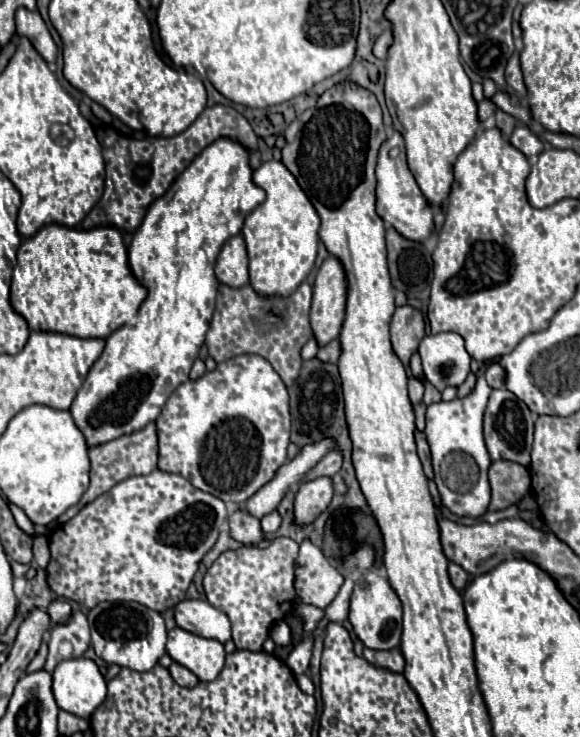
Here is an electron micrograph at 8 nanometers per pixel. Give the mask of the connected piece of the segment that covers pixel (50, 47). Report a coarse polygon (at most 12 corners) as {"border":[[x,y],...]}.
{"border":[[16,12],[16,34],[26,36],[46,62],[56,60],[48,26],[38,12]]}

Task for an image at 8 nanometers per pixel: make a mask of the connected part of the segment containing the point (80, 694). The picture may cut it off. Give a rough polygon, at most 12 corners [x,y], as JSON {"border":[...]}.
{"border":[[88,658],[52,672],[58,708],[90,718],[106,680]]}

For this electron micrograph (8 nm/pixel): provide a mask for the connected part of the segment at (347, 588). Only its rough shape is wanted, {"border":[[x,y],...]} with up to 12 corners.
{"border":[[346,578],[334,602],[326,608],[316,634],[324,632],[326,622],[347,619],[355,581]]}

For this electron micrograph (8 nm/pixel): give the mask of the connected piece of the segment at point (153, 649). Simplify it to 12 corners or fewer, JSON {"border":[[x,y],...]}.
{"border":[[140,602],[88,612],[96,656],[146,672],[166,654],[164,618]]}

